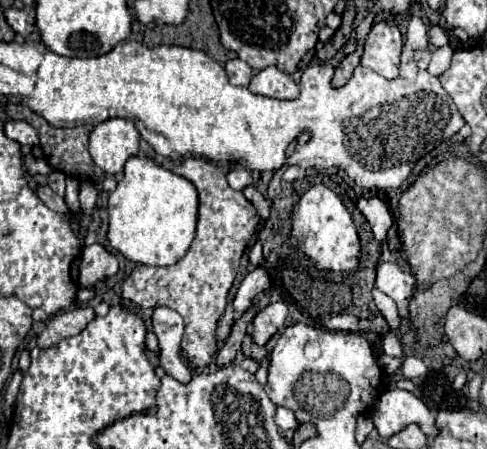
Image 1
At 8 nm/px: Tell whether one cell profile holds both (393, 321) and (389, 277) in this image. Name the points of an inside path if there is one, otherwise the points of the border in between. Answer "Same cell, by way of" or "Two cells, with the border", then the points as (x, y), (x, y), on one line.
Two cells, with the border (375, 286), (380, 291), (382, 291), (382, 293), (386, 293), (388, 297), (391, 297), (396, 302), (398, 315), (401, 318)

